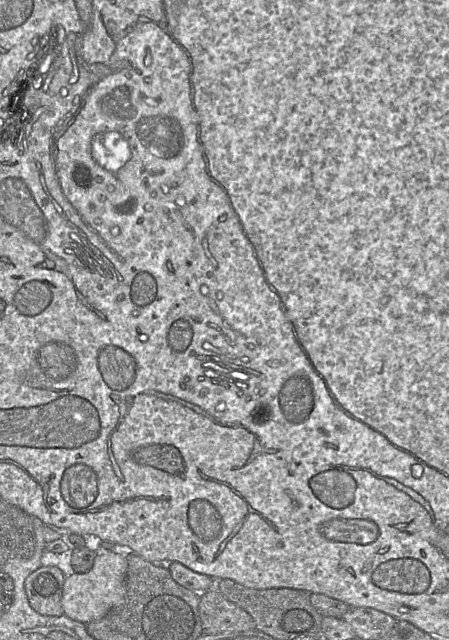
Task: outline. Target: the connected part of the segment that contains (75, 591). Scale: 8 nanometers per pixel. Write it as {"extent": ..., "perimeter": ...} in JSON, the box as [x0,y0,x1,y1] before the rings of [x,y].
{"extent":[62,552,127,623],"perimeter":[[[99,552],[87,571],[75,572],[66,577],[62,591],[64,615],[79,623],[102,619],[121,598],[126,581],[127,560],[120,554]]]}

